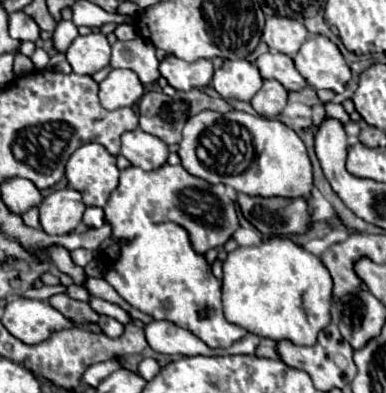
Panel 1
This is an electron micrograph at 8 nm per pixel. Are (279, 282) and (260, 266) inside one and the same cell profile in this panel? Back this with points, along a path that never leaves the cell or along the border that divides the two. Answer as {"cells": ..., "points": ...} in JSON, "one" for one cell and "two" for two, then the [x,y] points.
{"cells":"one","points":[[269,274]]}

